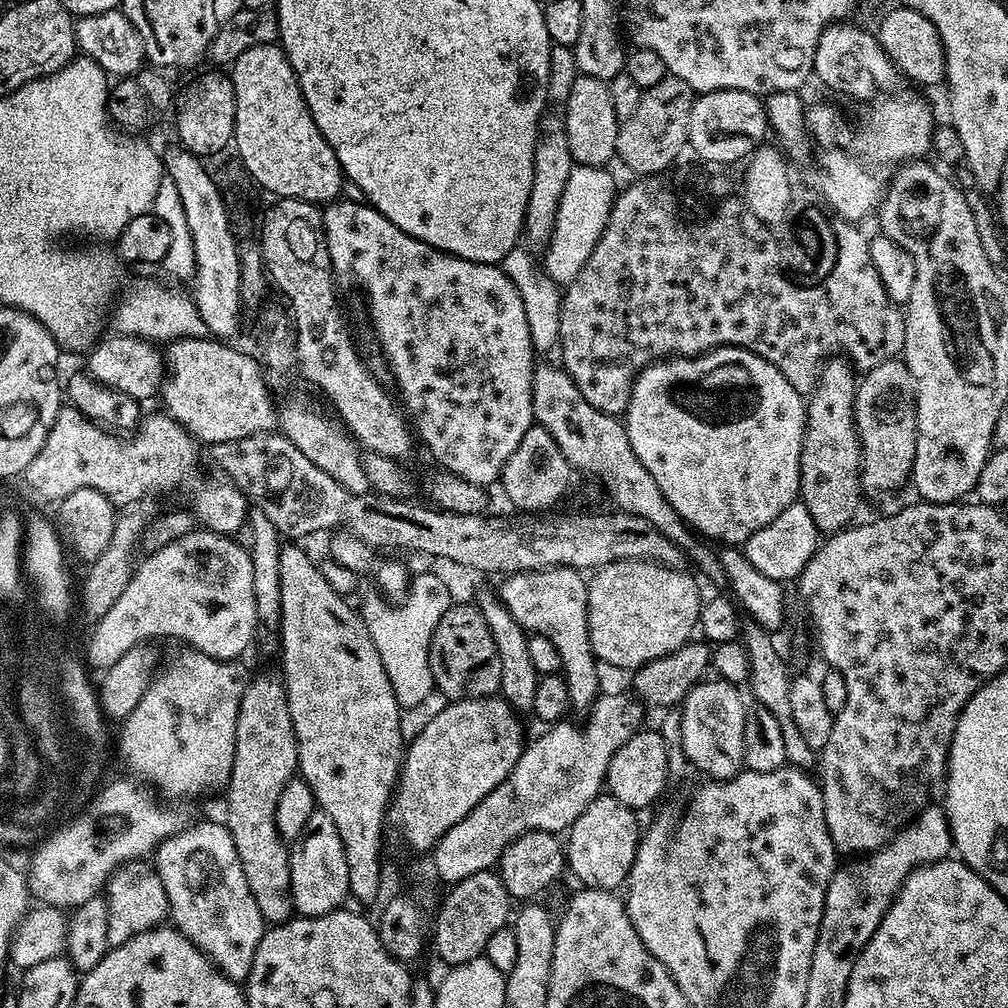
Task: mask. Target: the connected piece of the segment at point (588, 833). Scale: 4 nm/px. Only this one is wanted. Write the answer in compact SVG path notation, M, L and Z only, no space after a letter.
M610 794L593 798L586 810L578 817L572 827L567 829L566 864L585 888L607 888L616 890L627 881L628 872L640 845L642 824L636 821L637 813L618 802Z

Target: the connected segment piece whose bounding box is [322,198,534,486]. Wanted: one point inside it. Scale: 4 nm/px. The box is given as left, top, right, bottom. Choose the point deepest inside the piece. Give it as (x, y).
(455, 333)

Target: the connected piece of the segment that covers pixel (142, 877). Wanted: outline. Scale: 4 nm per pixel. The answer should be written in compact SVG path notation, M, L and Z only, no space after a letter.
M143 859L129 860L127 864L121 864L111 876L107 877L108 925L106 926L106 938L109 945L125 944L130 938L147 932L149 928L163 925L169 919L168 899L166 890L162 886L162 878L151 863L144 863L148 862Z

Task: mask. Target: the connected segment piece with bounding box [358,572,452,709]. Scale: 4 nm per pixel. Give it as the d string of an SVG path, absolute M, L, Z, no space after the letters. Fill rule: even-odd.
M432 572L418 573L409 583L406 598L402 603L392 606L383 595L368 596L359 605L358 615L370 634L371 641L374 642L375 649L378 650L379 658L382 660L383 668L390 678L391 688L395 692L395 698L405 709L412 708L424 701L430 690L433 691L435 680L429 668L429 646L432 644L432 636L441 620L442 614L446 612L452 603L451 589L440 579L436 578Z

